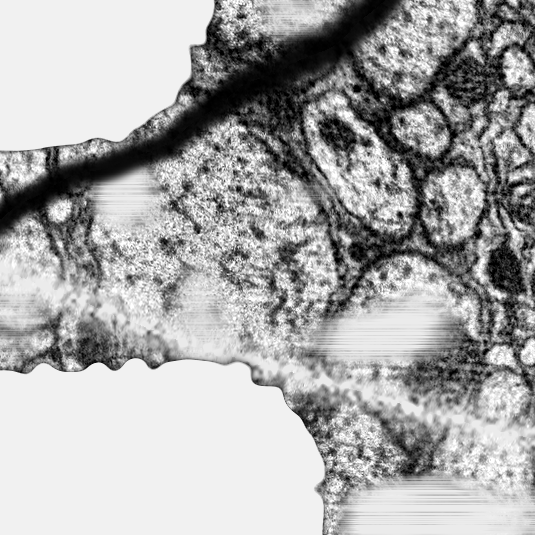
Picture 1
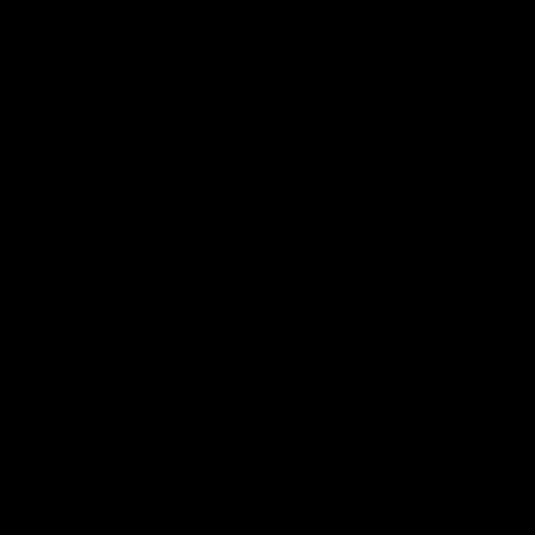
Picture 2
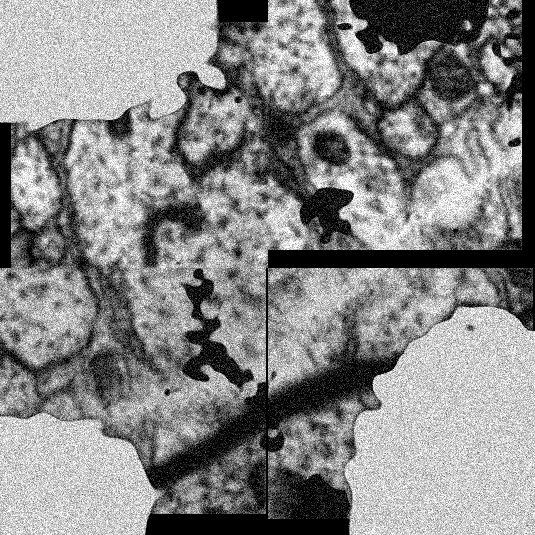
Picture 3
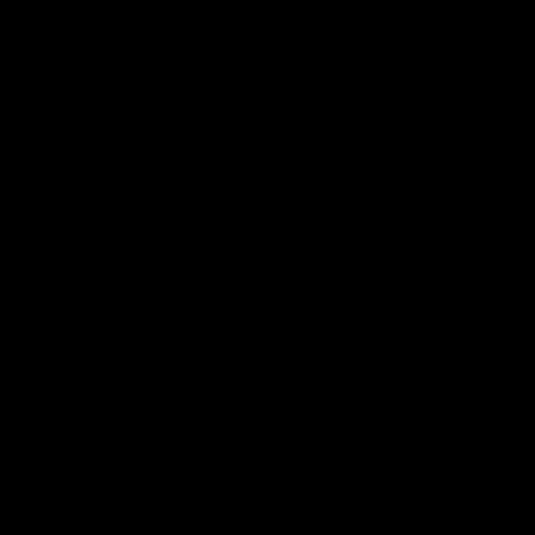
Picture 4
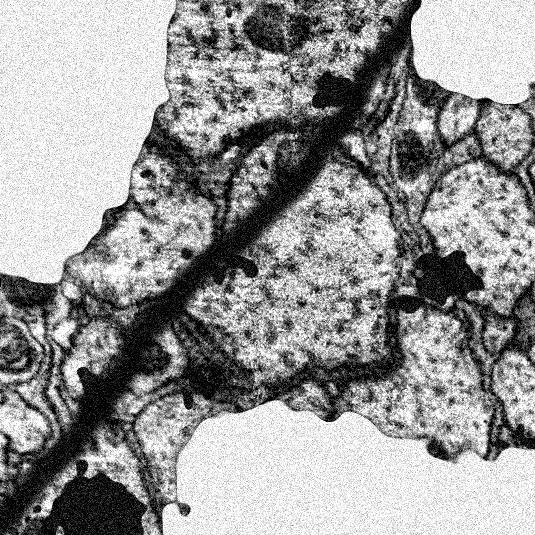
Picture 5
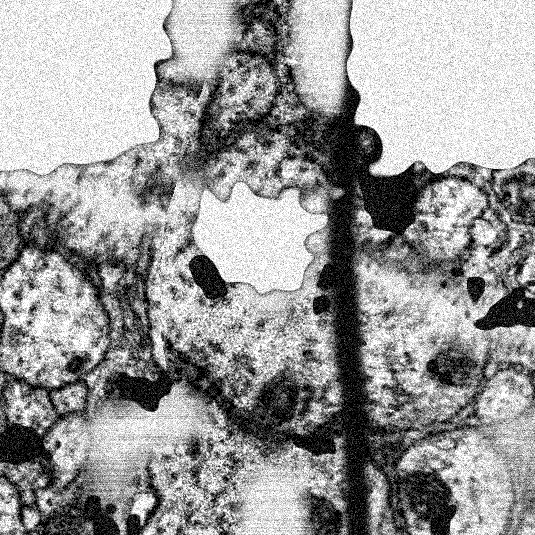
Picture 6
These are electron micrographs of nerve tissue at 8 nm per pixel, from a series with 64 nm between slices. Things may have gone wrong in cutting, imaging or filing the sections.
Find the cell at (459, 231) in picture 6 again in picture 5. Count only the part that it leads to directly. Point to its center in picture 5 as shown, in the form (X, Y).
(98, 364)

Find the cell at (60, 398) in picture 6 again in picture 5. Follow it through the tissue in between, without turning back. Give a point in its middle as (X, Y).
(466, 148)

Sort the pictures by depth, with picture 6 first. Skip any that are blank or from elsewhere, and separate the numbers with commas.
6, 1, 3, 5

